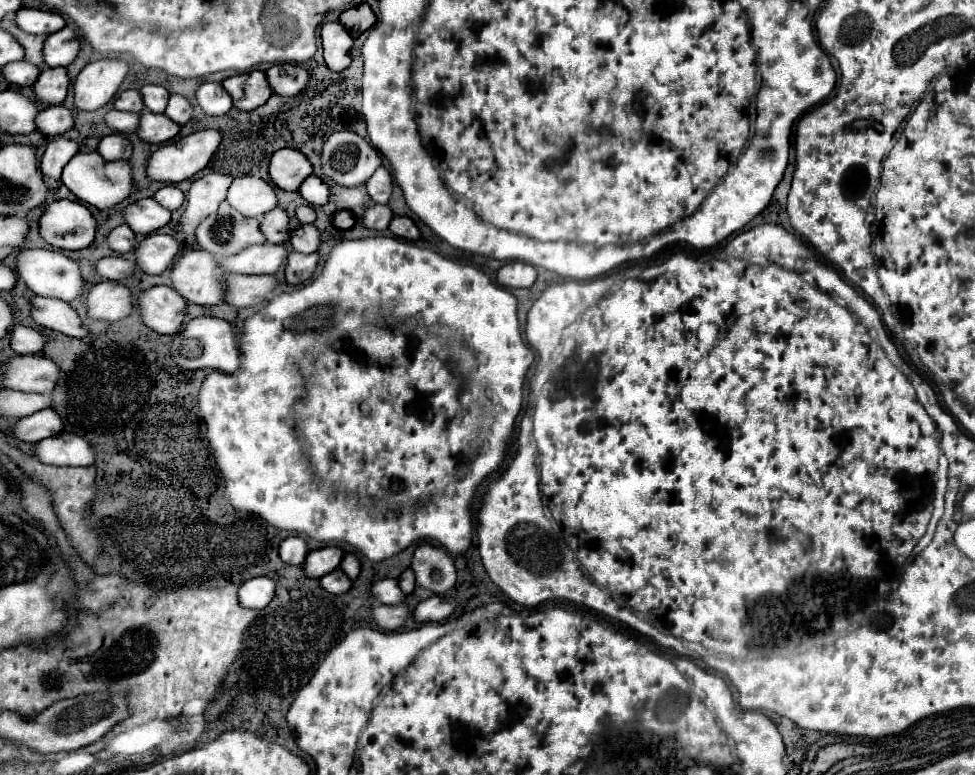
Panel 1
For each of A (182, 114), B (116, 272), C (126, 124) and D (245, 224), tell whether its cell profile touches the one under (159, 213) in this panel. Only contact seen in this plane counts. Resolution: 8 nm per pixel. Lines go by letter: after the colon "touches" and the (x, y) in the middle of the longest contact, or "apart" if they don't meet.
A: apart
B: apart
C: apart
D: apart

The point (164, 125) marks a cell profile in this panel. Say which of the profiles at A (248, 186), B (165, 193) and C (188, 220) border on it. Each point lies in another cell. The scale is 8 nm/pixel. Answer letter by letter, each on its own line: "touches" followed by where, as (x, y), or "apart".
A: apart
B: apart
C: apart

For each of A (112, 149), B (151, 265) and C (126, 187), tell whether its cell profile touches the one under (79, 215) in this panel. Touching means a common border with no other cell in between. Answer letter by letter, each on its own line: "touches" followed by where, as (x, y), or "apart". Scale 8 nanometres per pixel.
A: apart
B: apart
C: touches (83, 203)

